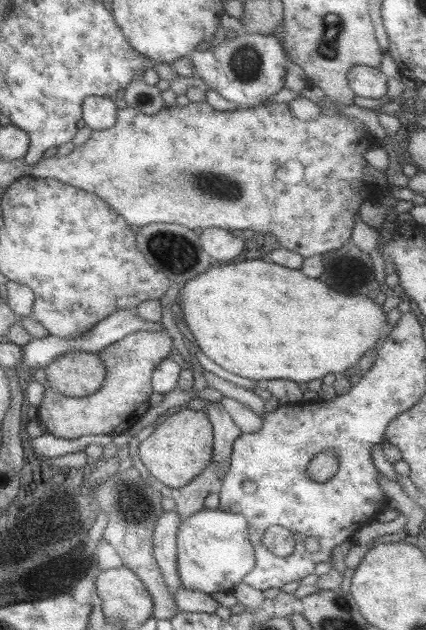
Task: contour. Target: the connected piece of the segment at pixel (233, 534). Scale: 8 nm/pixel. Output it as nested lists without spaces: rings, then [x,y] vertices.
[[[204,507],[202,511],[182,520],[177,533],[177,548],[182,587],[210,595],[218,591],[231,593],[256,565],[246,517],[220,508]]]

